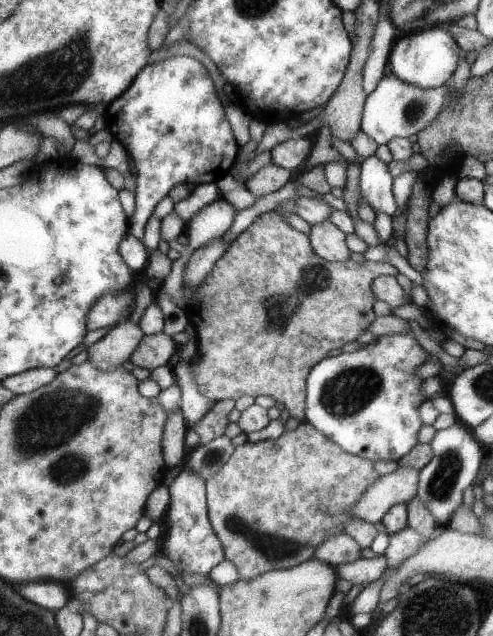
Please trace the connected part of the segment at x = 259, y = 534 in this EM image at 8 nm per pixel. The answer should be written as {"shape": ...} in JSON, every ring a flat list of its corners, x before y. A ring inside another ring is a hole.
{"shape":[[302,421,295,430,284,431,278,438,238,445,228,462,214,476,211,476,205,484,207,490,207,513,216,536,218,536,222,546,228,551,225,559,230,560,234,566,237,566,240,579,250,581,251,578,258,577,261,574,273,570,289,569,314,558,317,549,327,538,345,532,344,523,355,518,351,513,353,507,380,477,371,460,348,453,322,431,316,430,312,423]]}

